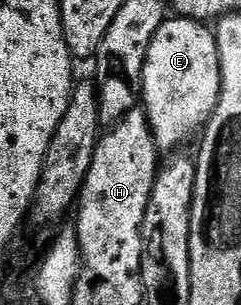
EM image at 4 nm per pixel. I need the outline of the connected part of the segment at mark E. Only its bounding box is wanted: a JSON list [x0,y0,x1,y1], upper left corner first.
[141,18,221,152]

